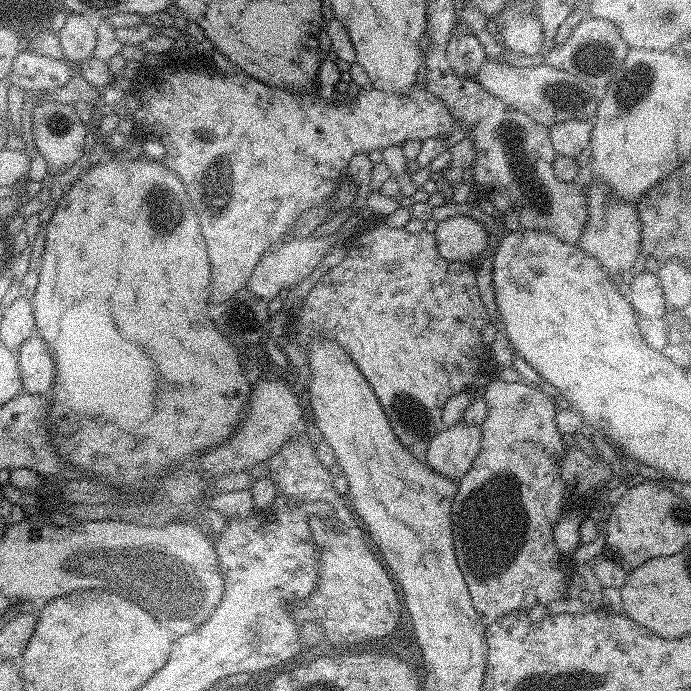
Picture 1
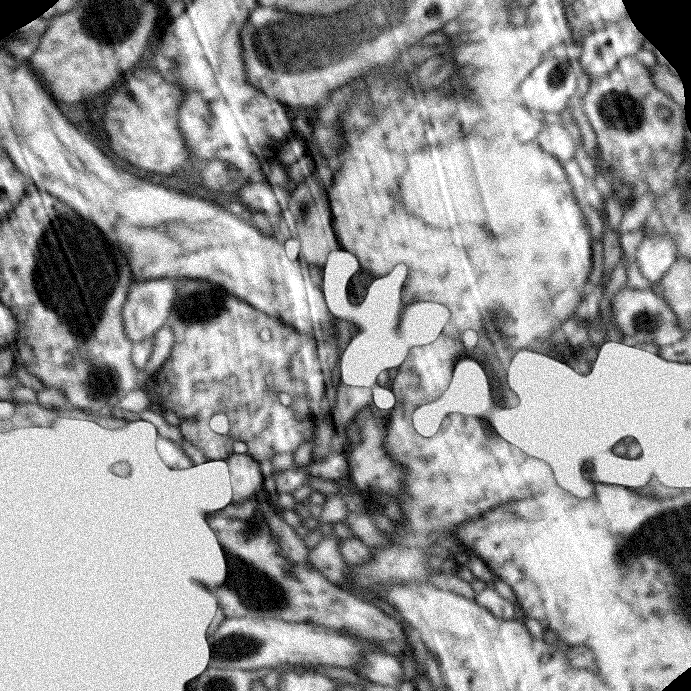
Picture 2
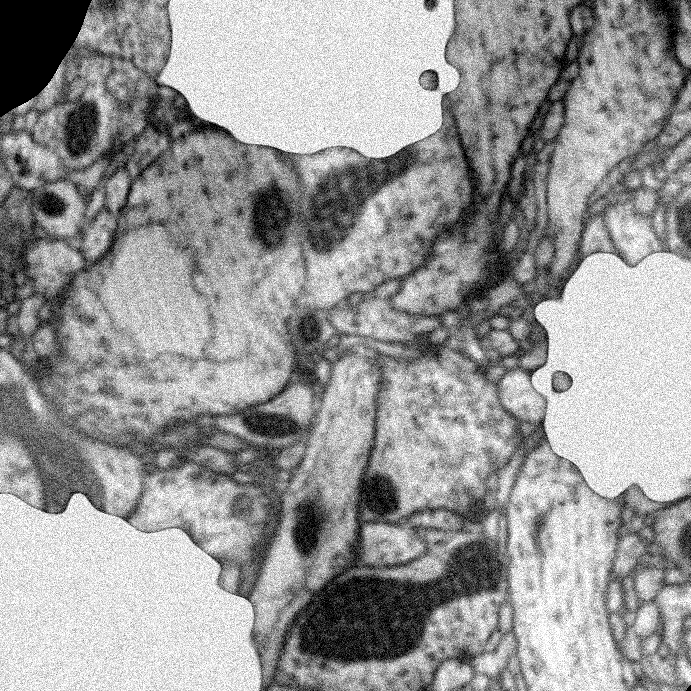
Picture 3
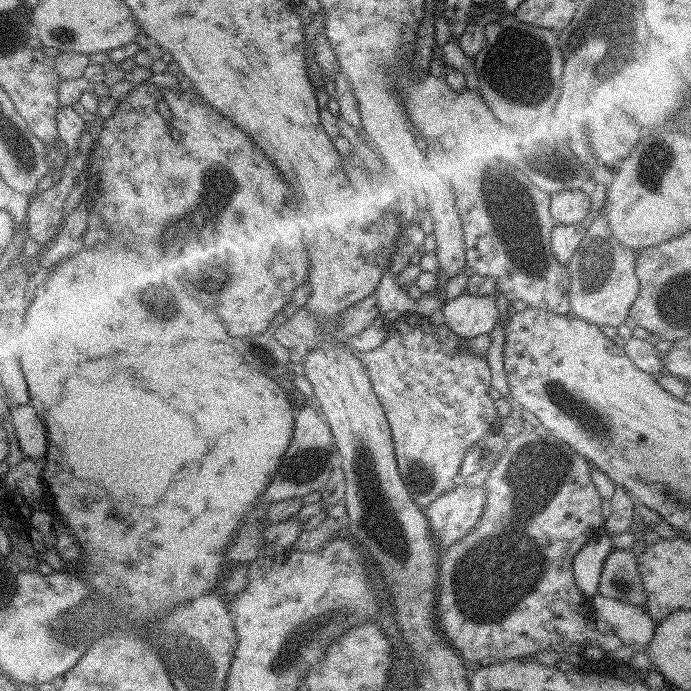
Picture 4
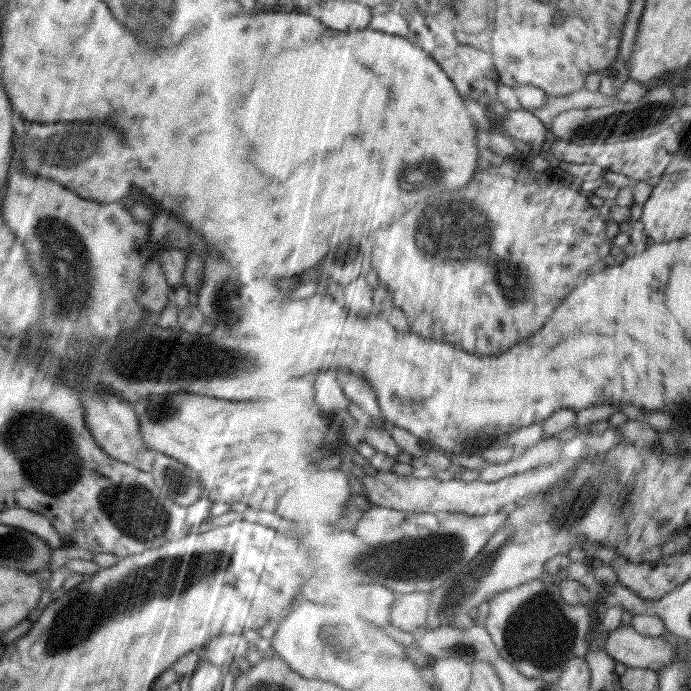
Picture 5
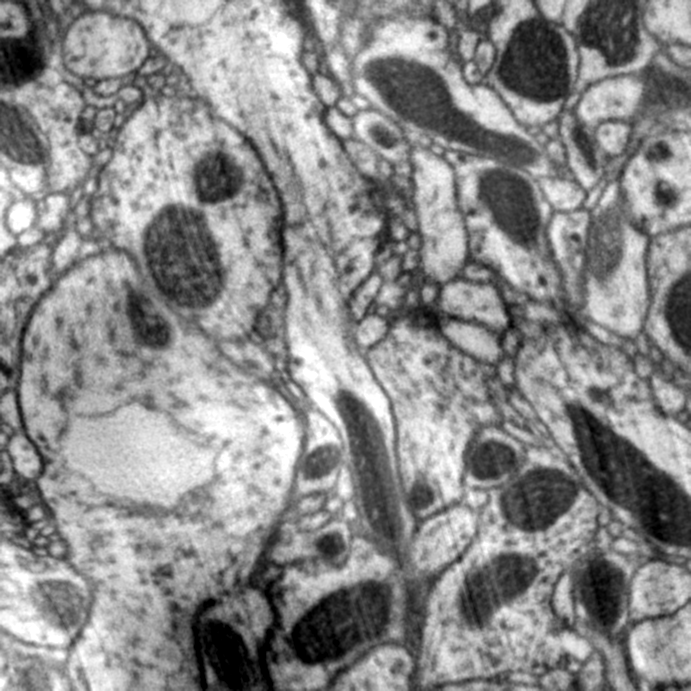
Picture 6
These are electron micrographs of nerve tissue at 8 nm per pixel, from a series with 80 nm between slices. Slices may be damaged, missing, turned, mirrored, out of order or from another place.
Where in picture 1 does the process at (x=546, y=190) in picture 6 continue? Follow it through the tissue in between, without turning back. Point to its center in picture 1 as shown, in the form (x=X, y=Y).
(x=571, y=137)

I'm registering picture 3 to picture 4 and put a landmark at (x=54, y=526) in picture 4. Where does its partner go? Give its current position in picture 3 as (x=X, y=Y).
(x=42, y=315)

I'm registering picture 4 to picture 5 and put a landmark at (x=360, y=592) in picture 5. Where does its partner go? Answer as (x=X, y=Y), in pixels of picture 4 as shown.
(x=558, y=252)

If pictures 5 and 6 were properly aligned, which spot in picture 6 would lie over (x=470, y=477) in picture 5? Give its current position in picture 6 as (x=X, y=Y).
(x=410, y=187)

